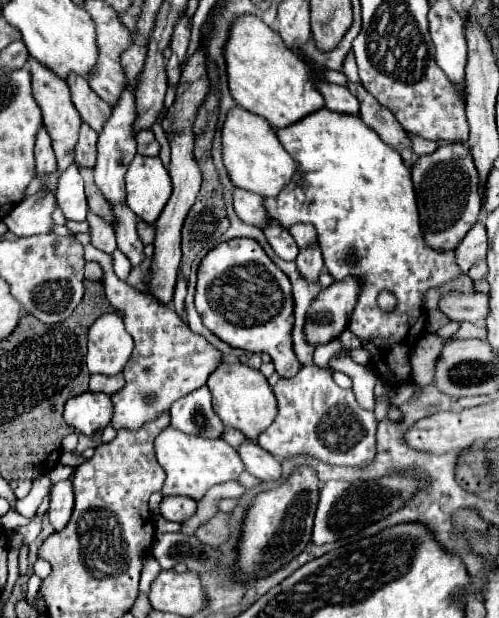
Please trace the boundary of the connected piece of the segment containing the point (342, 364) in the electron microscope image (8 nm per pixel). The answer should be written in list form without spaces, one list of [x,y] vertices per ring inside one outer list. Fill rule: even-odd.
[[[332,358],[330,360],[330,366],[334,370],[342,370],[346,372],[348,376],[352,376],[352,390],[356,394],[356,400],[358,404],[364,408],[364,410],[374,410],[374,384],[376,384],[376,376],[370,374],[368,368],[348,360],[348,358]]]

